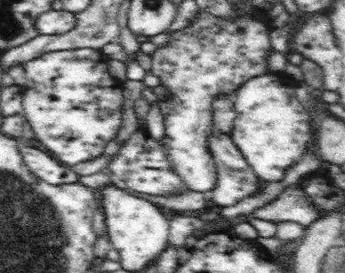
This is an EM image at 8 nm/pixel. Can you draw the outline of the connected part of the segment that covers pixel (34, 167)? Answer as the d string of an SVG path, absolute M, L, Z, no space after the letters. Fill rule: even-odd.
M21 142L19 153L22 155L24 164L28 170L40 180L60 186L60 184L72 184L79 181L79 176L71 168L58 164L56 159L48 156L43 149Z

